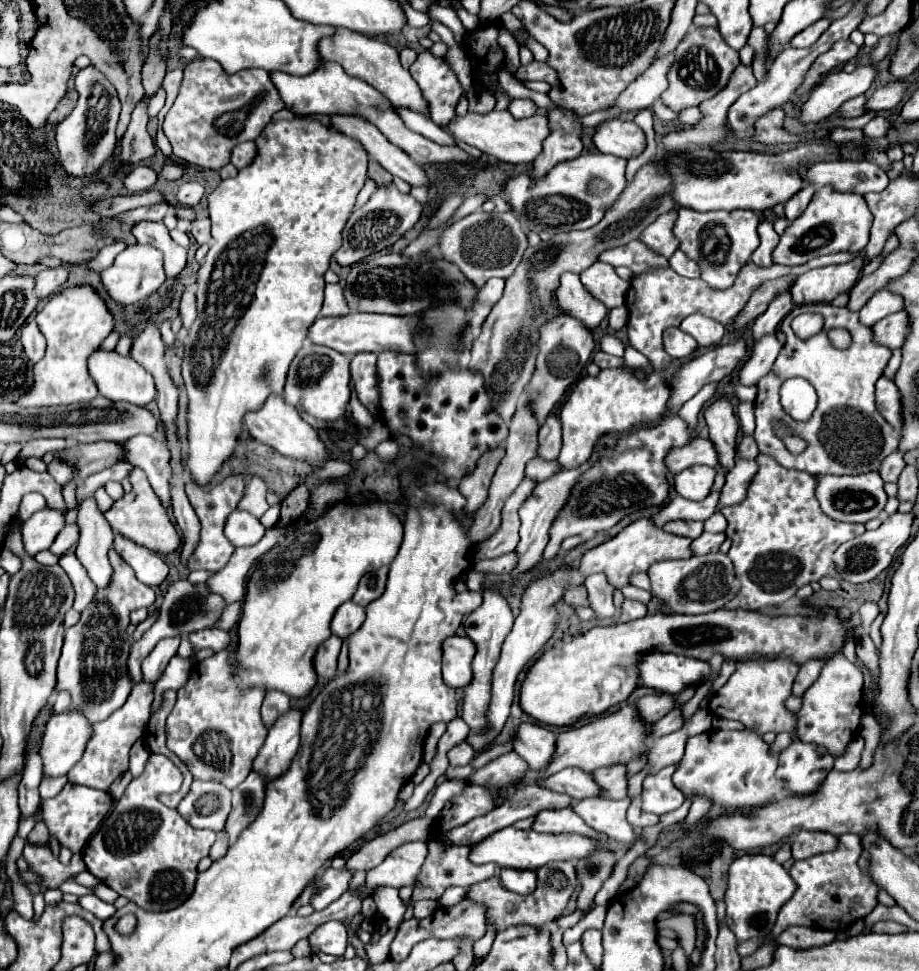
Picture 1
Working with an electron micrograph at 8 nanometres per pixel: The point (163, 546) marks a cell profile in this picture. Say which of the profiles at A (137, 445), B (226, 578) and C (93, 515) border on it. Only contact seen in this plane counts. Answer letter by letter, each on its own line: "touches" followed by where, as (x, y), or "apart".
A: touches (151, 486)
B: apart
C: touches (109, 523)

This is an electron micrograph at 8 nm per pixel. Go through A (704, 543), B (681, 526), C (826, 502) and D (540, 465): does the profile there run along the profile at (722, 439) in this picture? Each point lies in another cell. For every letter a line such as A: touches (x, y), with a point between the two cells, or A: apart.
A: apart
B: apart
C: apart
D: apart

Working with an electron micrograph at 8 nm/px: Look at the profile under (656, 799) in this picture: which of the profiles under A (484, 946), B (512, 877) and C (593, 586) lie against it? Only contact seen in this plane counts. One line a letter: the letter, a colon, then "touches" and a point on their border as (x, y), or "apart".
A: apart
B: apart
C: apart

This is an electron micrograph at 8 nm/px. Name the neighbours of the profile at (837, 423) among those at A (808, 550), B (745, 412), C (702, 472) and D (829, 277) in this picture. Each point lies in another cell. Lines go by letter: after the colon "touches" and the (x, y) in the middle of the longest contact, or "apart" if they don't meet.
A: touches (786, 467)
B: touches (754, 418)
C: apart
D: touches (811, 303)

